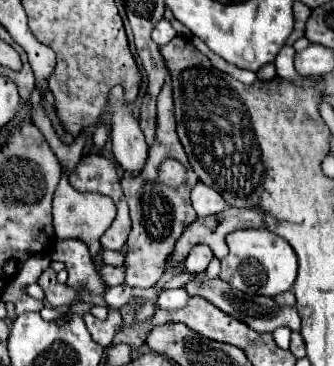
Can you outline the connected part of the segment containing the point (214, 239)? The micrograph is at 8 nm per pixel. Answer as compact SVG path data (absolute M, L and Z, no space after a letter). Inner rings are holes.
M230 206L222 214L198 218L190 226L186 226L182 238L176 242L176 248L170 256L170 266L180 268L186 260L186 254L198 244L210 246L214 256L222 260L226 256L226 234L238 228L264 228L262 212L248 208L240 210Z

